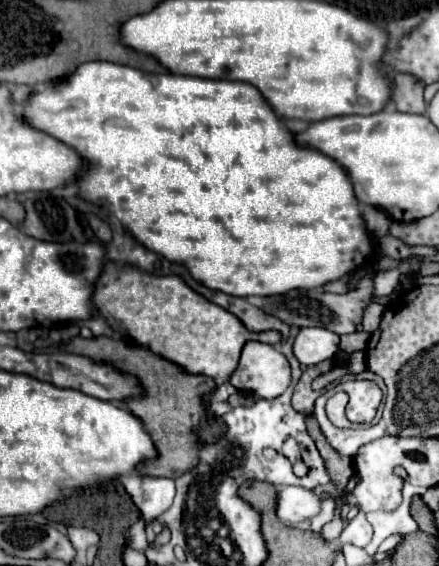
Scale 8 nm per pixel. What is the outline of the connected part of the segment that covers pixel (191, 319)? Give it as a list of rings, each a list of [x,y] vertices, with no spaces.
[[[109,261],[103,265],[103,271],[95,283],[91,295],[93,307],[113,329],[127,331],[127,335],[139,345],[155,355],[179,365],[185,373],[191,375],[207,375],[217,387],[227,383],[233,371],[237,369],[241,349],[247,341],[261,341],[275,345],[281,339],[277,331],[251,333],[243,327],[243,323],[221,309],[219,305],[207,301],[193,289],[189,289],[179,277],[155,277],[143,275],[139,269],[131,265],[119,267]]]

